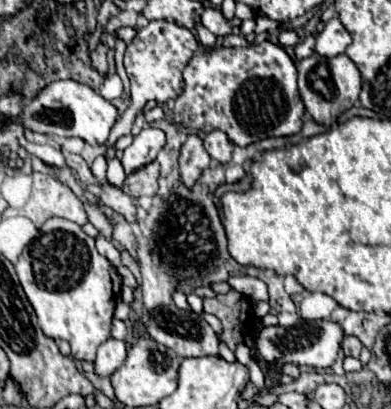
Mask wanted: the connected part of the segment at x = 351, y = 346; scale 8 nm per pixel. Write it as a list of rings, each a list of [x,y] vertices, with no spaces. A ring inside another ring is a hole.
[[[345,337],[343,339],[343,351],[347,357],[359,357],[361,349],[363,349],[363,345],[361,345],[361,341],[357,341],[357,337]]]

